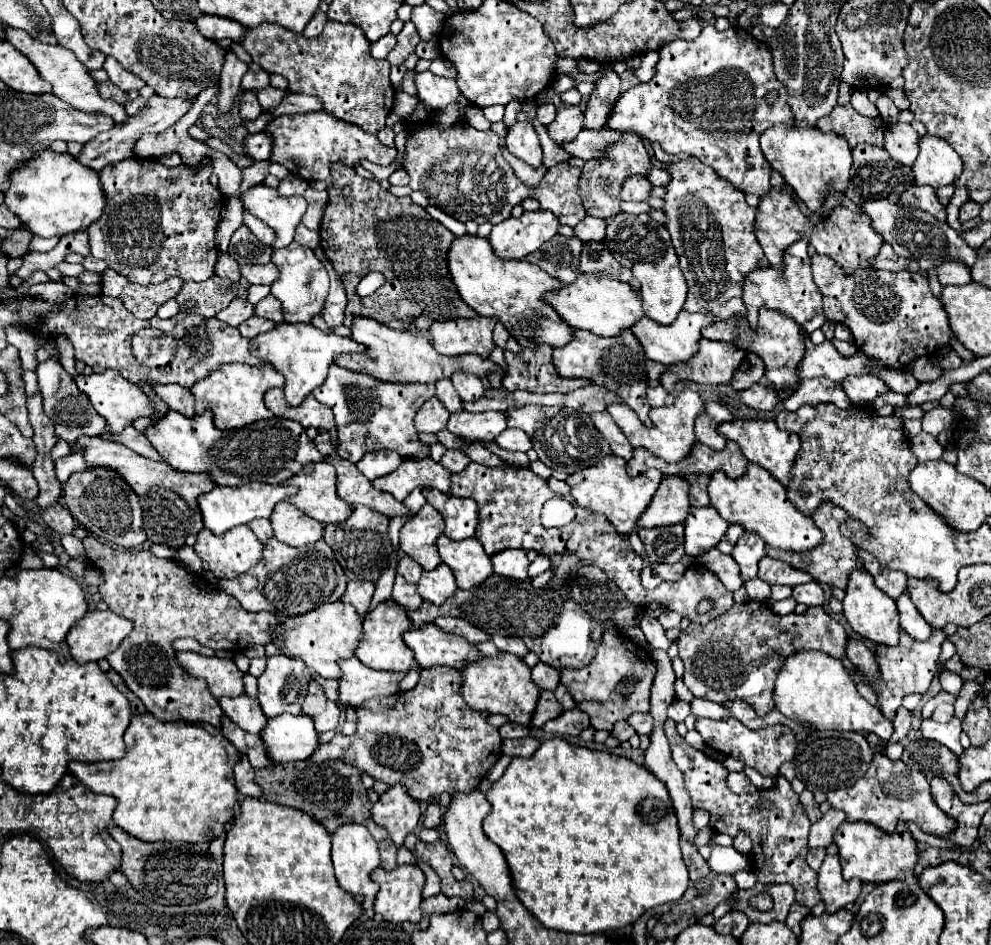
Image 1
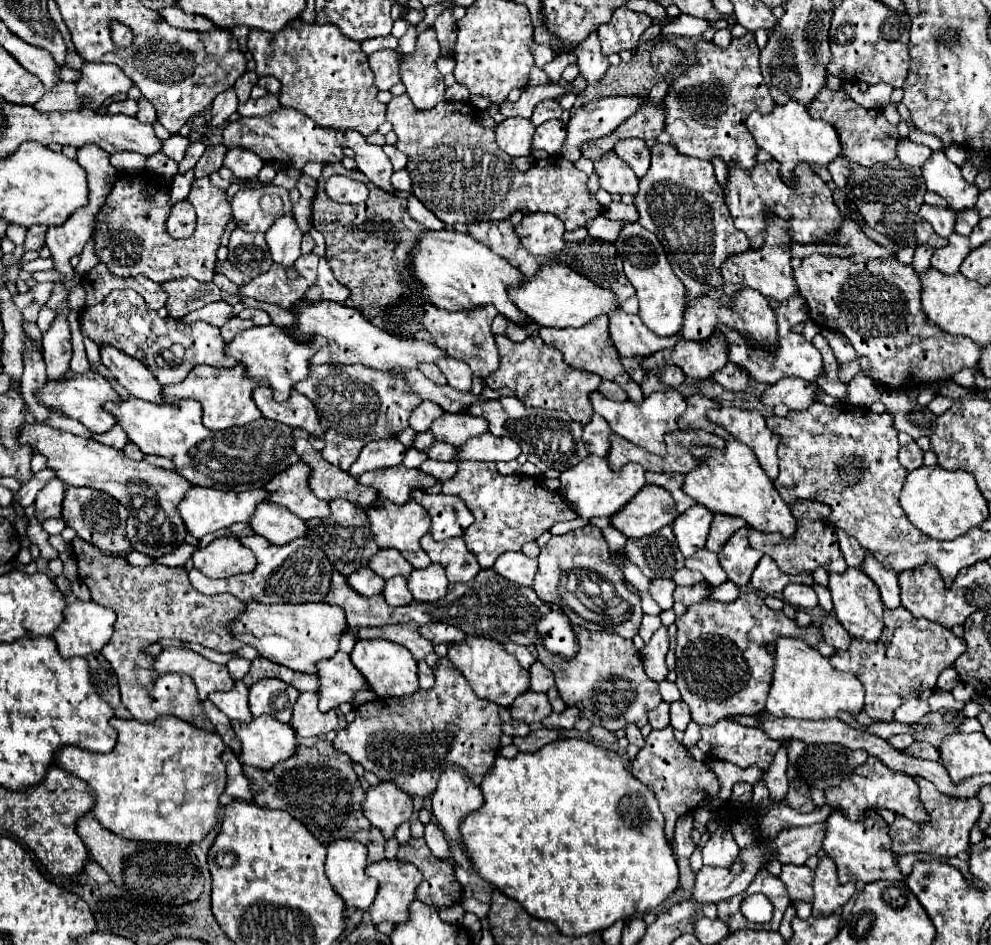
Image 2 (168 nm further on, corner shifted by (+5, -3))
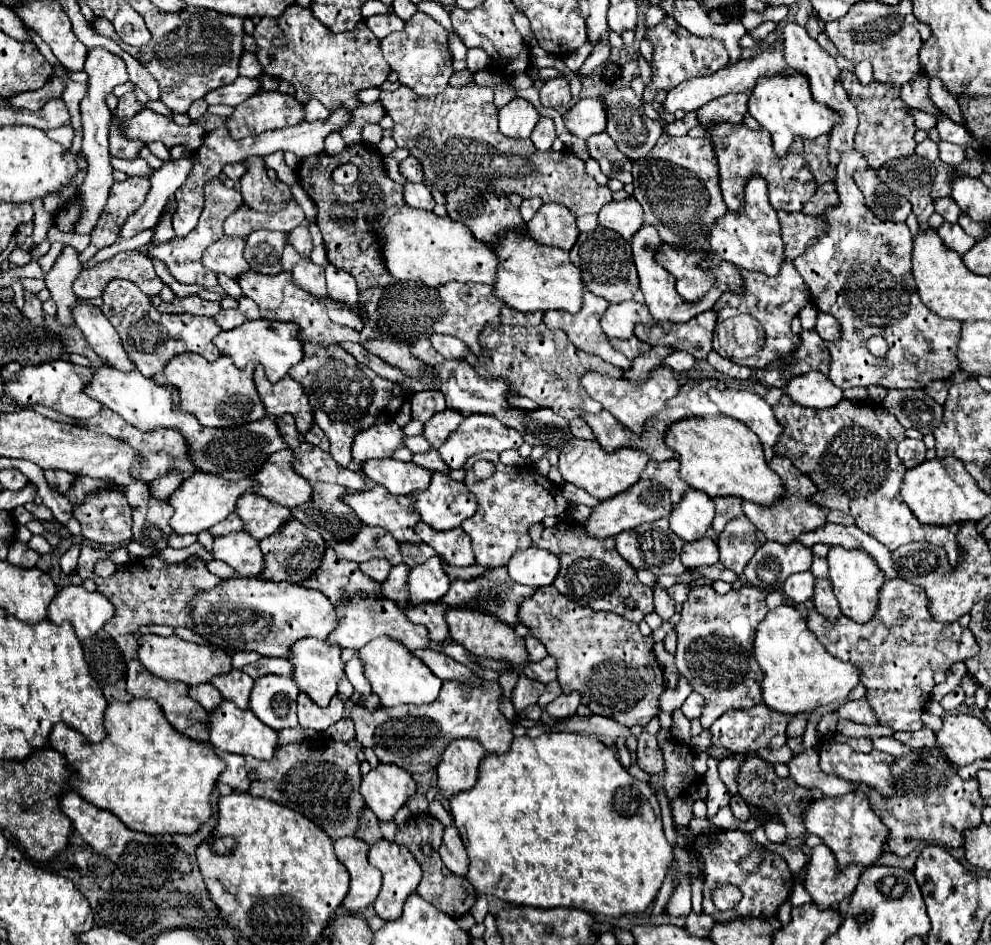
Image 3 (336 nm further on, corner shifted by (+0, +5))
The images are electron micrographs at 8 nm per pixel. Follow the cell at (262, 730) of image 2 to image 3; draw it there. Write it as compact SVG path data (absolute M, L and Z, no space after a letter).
M223 701L215 713L211 713L209 717L209 741L213 747L221 749L221 751L229 751L229 753L237 753L237 755L251 755L263 761L269 761L275 755L275 749L279 747L277 743L277 731L267 727L265 723L259 723L259 717L249 711L249 709L239 709L229 701Z

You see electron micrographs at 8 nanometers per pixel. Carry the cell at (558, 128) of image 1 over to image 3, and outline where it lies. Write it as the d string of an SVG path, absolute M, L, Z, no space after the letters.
M541 117L539 123L535 125L533 133L531 133L531 141L533 141L533 145L535 145L537 149L541 149L541 151L547 151L547 149L551 149L551 143L553 143L555 137L557 137L557 133L555 133L553 119L549 119L549 117Z

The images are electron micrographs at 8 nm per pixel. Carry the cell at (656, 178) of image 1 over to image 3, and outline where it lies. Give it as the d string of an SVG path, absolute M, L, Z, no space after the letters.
M611 91L603 95L603 101L607 105L607 133L609 137L617 143L617 147L631 159L643 159L645 155L651 153L651 149L655 147L657 139L663 133L663 127L659 121L645 117L641 101L637 99L637 95L633 91Z

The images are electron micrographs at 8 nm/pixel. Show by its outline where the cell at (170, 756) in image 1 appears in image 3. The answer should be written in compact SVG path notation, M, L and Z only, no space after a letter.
M133 699L129 703L119 703L119 701L113 701L109 703L107 711L105 711L105 729L107 729L107 737L99 743L91 743L87 741L79 731L59 723L51 729L51 735L49 735L49 747L59 751L71 769L77 771L77 779L73 779L73 789L83 797L87 799L89 803L93 803L95 807L99 809L107 809L107 811L113 811L115 817L119 817L129 829L133 831L143 831L143 833L151 833L151 835L165 835L165 833L185 833L185 835L193 835L199 831L199 827L203 823L207 823L211 819L211 793L215 789L215 783L219 779L219 775L223 773L223 759L219 759L215 755L215 747L211 743L195 743L193 739L187 739L185 735L179 735L179 731L175 731L175 727L171 727L171 723L167 723L167 717L159 711L159 705L151 699Z

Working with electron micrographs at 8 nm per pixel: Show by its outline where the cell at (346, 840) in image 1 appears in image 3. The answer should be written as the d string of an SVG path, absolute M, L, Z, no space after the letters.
M355 837L335 841L335 855L351 875L351 887L343 907L353 913L371 905L381 889L381 871L367 863L367 851L369 845Z

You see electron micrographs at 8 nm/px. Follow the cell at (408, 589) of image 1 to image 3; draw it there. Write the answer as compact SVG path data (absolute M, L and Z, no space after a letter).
M405 563L395 565L387 577L387 581L383 583L383 595L387 599L393 599L397 605L403 607L403 603L407 603L407 595L409 595L409 587L407 587L407 577L409 577L409 567Z

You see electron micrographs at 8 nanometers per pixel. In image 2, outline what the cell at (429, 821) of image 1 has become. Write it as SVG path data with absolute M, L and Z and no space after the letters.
M426 823L426 833L424 839L428 843L428 849L438 857L438 859L450 859L450 863L456 867L456 861L450 855L450 845L444 835L444 831L436 823Z

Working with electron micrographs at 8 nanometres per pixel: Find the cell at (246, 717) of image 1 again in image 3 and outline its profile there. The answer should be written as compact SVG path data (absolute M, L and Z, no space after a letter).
M231 671L229 675L221 675L217 679L211 679L211 683L221 691L223 699L235 703L239 709L249 707L249 693L253 687L253 679L245 675L243 671Z

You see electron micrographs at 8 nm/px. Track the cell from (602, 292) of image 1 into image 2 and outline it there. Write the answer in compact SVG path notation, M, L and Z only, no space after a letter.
M546 263L542 265L534 277L526 279L522 285L512 287L508 291L510 301L530 319L544 327L582 327L590 319L606 313L610 315L618 307L614 307L614 295L610 291L590 283L586 277L578 275L564 263Z

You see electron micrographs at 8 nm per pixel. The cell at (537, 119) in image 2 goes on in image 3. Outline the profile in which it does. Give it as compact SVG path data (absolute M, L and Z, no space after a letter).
M557 77L547 81L541 91L541 105L543 107L563 107L571 101L571 91L569 91L569 83L565 77Z

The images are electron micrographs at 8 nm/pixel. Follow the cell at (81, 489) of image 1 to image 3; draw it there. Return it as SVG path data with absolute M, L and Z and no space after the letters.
M99 489L87 495L73 517L81 523L83 537L99 545L123 545L131 541L131 507L127 499L111 489Z

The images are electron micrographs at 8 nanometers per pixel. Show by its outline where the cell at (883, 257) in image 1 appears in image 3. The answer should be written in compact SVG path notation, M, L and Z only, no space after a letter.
M779 211L779 223L785 243L785 257L799 257L811 239L817 239L821 233L827 233L827 223L821 215L805 215L805 213L785 213Z

